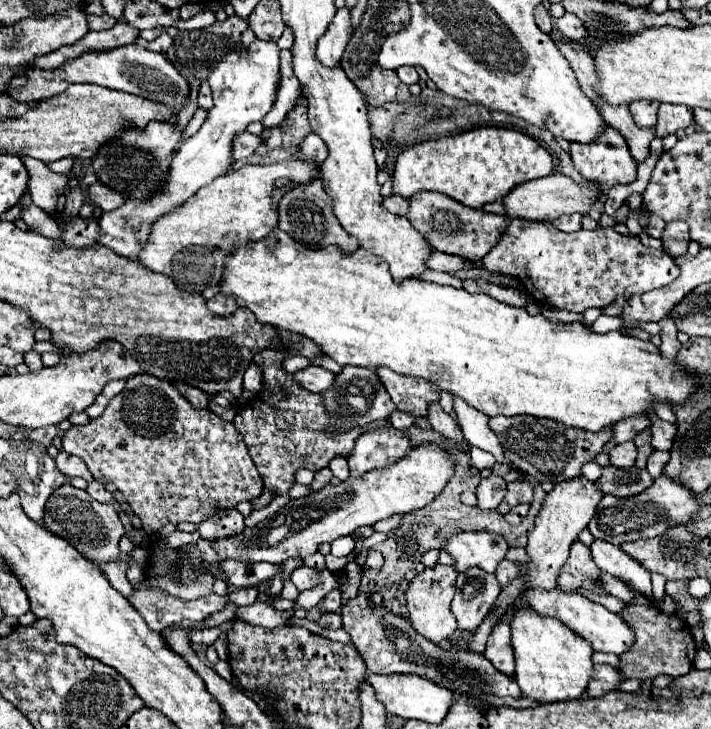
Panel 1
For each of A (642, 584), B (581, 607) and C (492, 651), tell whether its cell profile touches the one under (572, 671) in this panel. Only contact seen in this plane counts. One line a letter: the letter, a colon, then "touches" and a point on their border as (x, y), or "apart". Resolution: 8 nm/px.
A: apart
B: touches (562, 623)
C: touches (512, 649)

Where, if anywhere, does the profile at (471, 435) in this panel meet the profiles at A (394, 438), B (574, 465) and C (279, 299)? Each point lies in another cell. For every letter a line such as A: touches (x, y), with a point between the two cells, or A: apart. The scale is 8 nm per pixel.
A: apart
B: touches (500, 443)
C: touches (470, 405)

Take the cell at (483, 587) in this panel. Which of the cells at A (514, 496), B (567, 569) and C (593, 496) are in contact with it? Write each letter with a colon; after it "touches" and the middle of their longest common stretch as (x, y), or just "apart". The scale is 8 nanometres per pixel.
A: apart
B: apart
C: touches (497, 580)

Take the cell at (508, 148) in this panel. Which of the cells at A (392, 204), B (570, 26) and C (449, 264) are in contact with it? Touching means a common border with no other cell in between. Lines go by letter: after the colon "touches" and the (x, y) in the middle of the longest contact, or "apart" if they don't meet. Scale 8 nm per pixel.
A: touches (400, 195)
B: apart
C: apart

